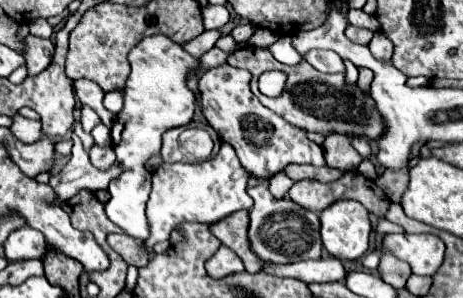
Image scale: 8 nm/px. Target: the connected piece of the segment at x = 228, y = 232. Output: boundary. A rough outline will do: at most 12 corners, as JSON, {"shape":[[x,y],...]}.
{"shape":[[247,211],[231,213],[211,225],[211,233],[245,263],[249,273],[261,259],[249,251]]}

